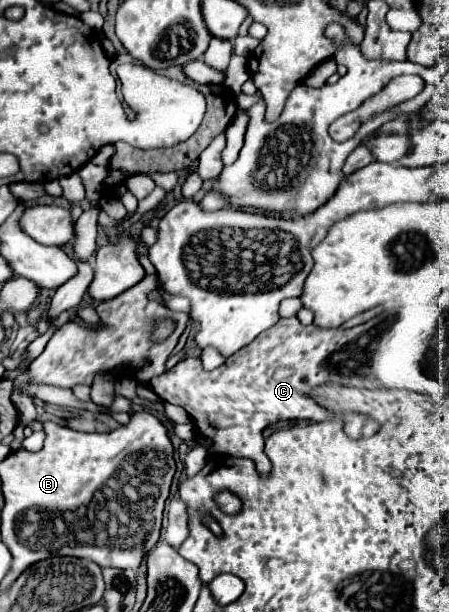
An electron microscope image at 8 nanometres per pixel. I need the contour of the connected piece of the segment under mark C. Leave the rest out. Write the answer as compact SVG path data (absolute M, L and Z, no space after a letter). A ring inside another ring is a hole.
M386 315L352 329L318 329L316 325L302 325L296 317L280 319L254 343L240 349L234 357L228 357L222 367L204 371L198 357L186 357L162 377L154 377L150 387L162 401L188 411L198 433L214 441L210 453L252 459L257 471L268 473L272 464L264 454L262 437L268 425L284 419L322 421L330 417L310 399L308 393L312 387L328 381L356 385L360 379L372 381L372 387L382 387L372 359L380 343L378 337L382 337L384 331ZM338 371L348 375L338 375Z

